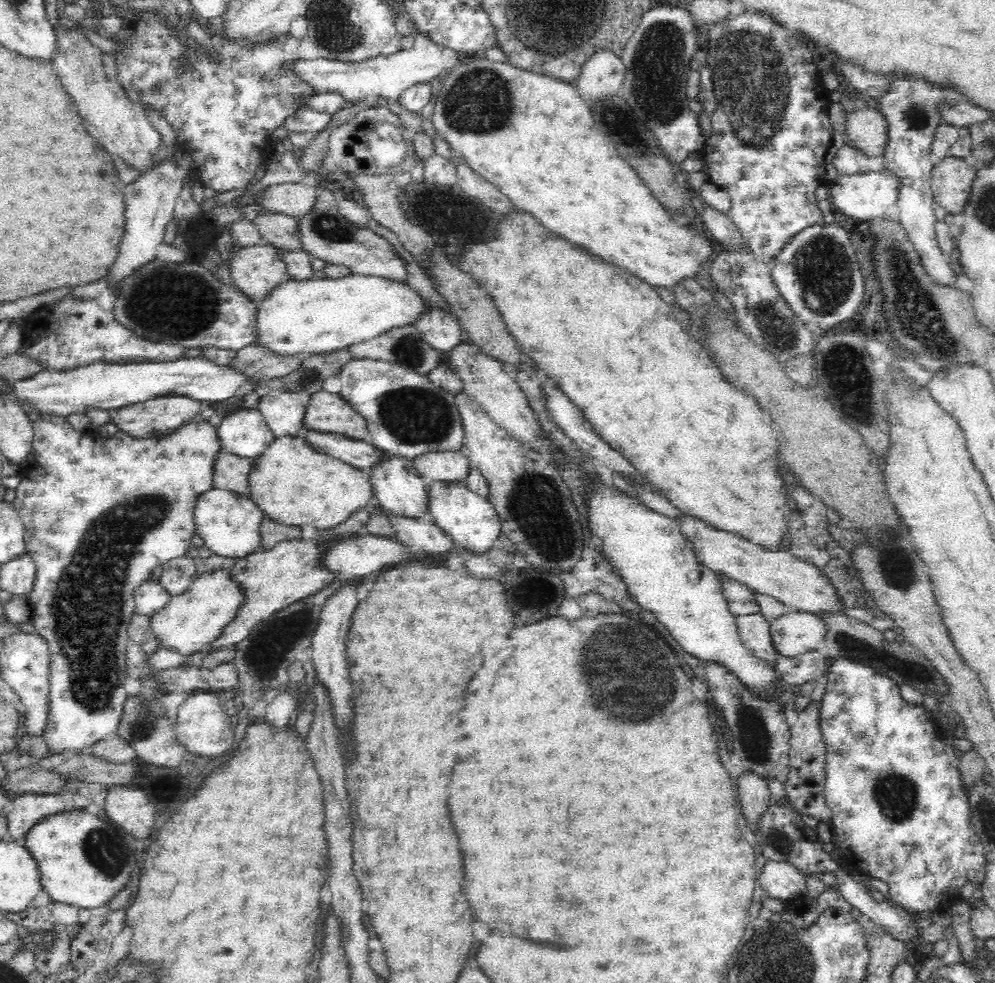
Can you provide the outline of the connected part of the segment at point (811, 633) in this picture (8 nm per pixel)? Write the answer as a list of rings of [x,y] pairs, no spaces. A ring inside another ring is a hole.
[[[786,611],[771,623],[770,635],[778,652],[796,656],[816,650],[828,634],[826,621],[820,615]]]

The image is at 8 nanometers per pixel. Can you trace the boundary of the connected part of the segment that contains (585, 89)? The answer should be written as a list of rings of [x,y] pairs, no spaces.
[[[598,49],[584,62],[581,74],[577,78],[577,91],[584,100],[601,99],[608,95],[620,95],[625,77],[625,65],[612,49]]]

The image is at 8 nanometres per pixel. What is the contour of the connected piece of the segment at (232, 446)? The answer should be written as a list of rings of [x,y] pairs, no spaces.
[[[246,409],[225,414],[218,438],[222,451],[254,460],[270,446],[275,436],[257,409]]]

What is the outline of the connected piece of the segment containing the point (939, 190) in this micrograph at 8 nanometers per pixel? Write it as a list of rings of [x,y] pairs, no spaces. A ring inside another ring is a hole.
[[[943,158],[931,172],[934,201],[950,214],[963,213],[970,199],[977,170],[978,167],[970,166],[963,158]]]

